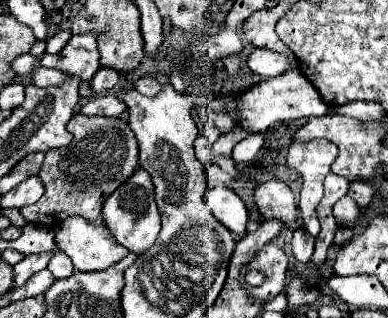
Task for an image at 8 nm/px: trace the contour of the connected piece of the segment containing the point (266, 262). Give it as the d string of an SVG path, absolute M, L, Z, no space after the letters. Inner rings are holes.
M267 243L259 251L259 255L251 263L247 263L247 267L241 269L241 281L243 281L243 275L249 269L263 271L263 275L265 275L265 281L259 287L245 285L255 299L271 301L275 295L285 291L285 285L287 285L287 255L275 243Z

